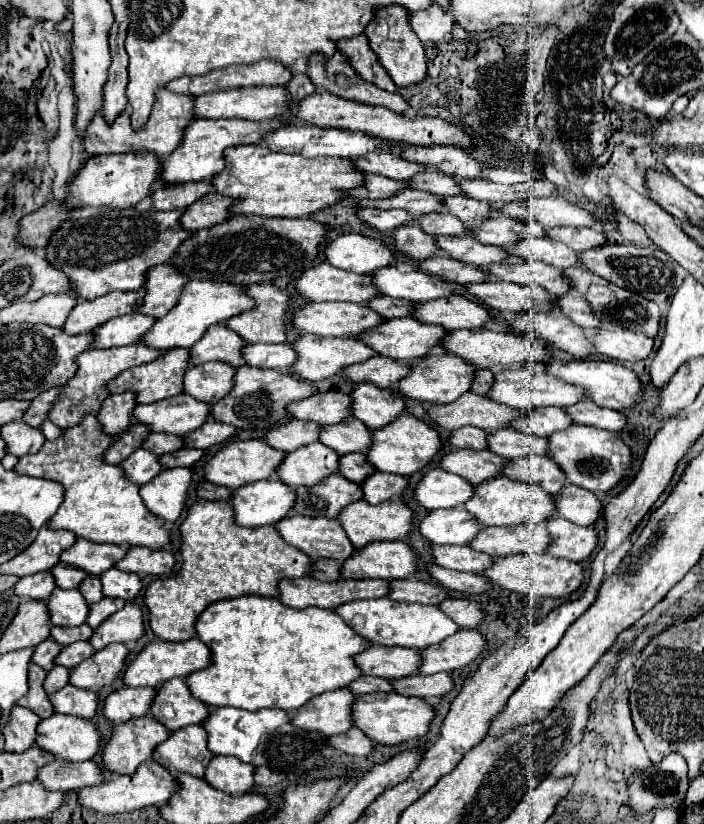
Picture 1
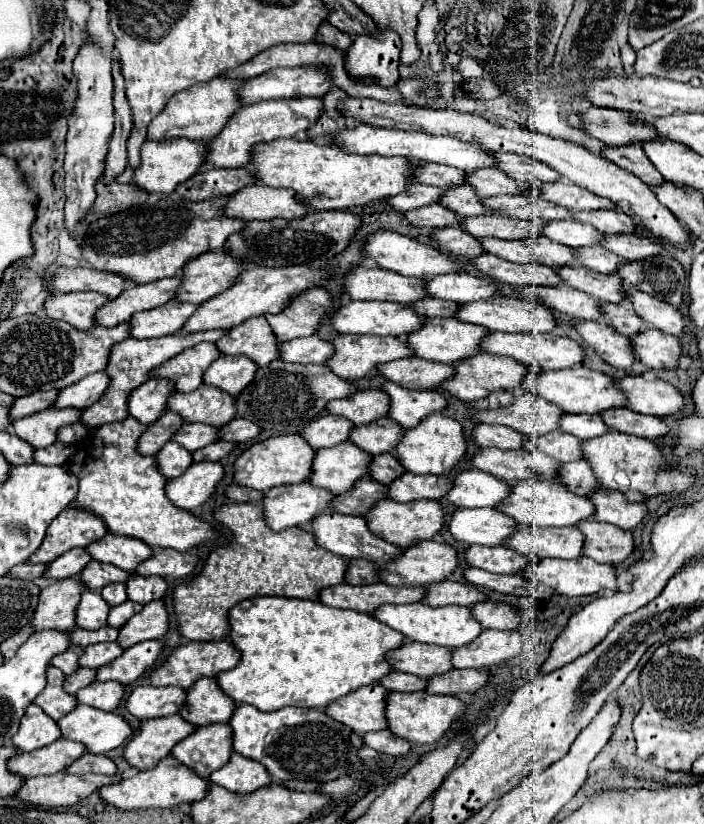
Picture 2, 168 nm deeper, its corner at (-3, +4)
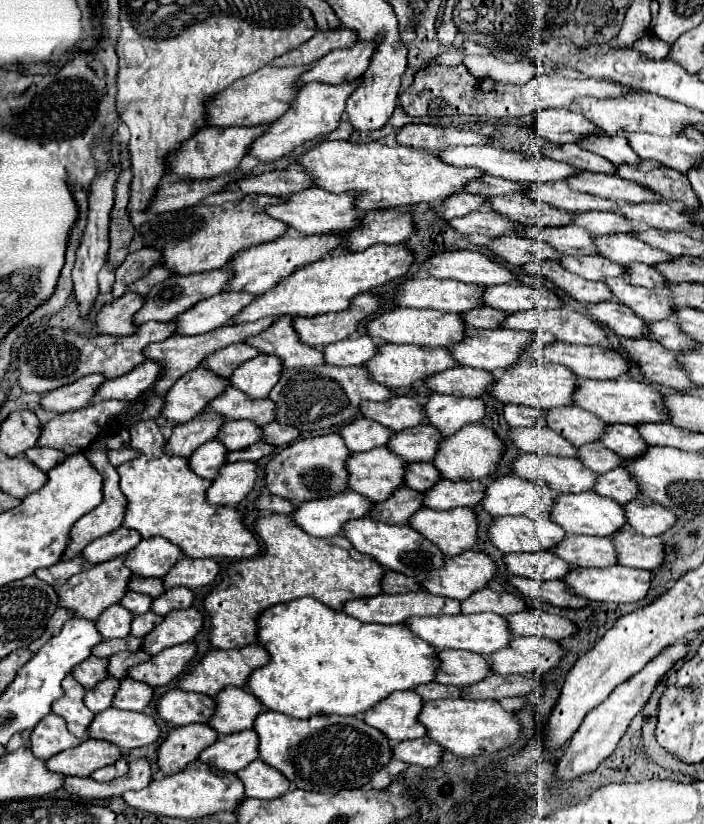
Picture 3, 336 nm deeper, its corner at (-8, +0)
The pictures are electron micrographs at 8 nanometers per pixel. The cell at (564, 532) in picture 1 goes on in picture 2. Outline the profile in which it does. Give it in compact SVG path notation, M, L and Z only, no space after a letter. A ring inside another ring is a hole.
M585 521L577 525L585 537L583 555L599 563L621 563L633 551L633 535L609 523Z

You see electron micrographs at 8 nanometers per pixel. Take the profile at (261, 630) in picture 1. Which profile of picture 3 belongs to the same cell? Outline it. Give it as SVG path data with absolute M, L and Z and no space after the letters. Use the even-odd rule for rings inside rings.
M310 597L274 605L266 609L258 619L258 643L266 647L272 659L268 665L252 673L248 687L264 703L264 707L296 719L332 713L360 715L394 691L408 691L416 685L434 681L440 669L438 651L432 649L432 645L428 645L424 639L412 635L406 625L360 623L344 611L334 611Z

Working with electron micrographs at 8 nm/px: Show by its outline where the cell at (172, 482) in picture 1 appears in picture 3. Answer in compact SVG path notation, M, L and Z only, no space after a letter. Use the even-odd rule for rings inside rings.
M250 461L228 463L220 469L220 475L208 489L208 501L212 505L238 505L254 489L258 477L258 465Z

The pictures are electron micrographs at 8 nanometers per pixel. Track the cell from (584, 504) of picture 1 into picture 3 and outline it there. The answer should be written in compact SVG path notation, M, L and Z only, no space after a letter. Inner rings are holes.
M638 495L634 501L624 505L624 511L628 525L640 535L662 535L676 523L676 515L670 509L644 495Z

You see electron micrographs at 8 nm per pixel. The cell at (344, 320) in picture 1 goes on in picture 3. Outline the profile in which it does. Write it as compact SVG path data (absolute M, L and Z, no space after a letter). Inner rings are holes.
M398 307L392 311L384 311L372 321L368 321L368 335L374 339L386 339L386 343L412 343L412 345L428 345L428 347L450 347L460 343L466 337L468 325L458 313L444 313L434 309L410 309Z

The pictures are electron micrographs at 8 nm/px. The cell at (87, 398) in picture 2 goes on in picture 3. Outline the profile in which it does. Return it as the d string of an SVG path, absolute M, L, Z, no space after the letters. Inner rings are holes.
M146 361L144 365L138 365L130 373L106 381L98 389L98 399L124 399L124 401L136 401L140 393L148 391L148 385L160 377L160 365L156 361Z

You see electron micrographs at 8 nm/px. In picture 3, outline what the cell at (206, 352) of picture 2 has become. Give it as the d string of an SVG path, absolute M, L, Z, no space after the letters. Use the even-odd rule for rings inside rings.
M236 343L236 345L228 345L216 353L212 353L204 363L208 365L210 371L214 371L216 375L220 377L230 377L232 371L248 361L248 359L254 359L258 355L258 349L256 347L250 347L248 343Z

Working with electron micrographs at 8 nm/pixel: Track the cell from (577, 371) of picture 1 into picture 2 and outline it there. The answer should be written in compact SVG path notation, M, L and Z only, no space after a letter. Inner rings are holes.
M625 375L613 381L623 393L627 393L627 407L637 413L663 417L675 415L683 407L681 393L661 379L647 381L641 375Z

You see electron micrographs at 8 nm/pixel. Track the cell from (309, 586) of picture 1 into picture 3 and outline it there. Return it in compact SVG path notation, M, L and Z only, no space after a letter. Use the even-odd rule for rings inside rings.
M414 591L404 595L376 595L370 599L354 599L344 605L344 613L356 617L362 623L378 623L378 625L392 625L392 623L406 623L410 617L426 617L426 615L458 615L460 613L460 601L432 595L428 591Z

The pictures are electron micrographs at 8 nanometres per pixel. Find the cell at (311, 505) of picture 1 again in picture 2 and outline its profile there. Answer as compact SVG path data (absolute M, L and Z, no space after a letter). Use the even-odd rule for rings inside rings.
M361 477L359 481L355 481L353 489L335 495L335 499L331 501L331 509L345 515L365 515L375 501L385 497L387 497L387 487L373 481L371 477Z

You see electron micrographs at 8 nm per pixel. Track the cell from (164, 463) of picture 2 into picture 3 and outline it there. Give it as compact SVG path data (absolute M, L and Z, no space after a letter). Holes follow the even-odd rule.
M208 441L190 455L190 467L204 479L214 479L222 465L226 465L228 449L220 441Z

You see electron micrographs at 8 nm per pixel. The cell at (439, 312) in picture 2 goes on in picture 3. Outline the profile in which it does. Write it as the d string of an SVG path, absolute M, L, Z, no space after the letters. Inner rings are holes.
M480 307L474 311L464 313L464 321L470 327L480 327L480 329L500 329L502 321L508 317L510 313L504 313L500 309L492 309L492 307Z

